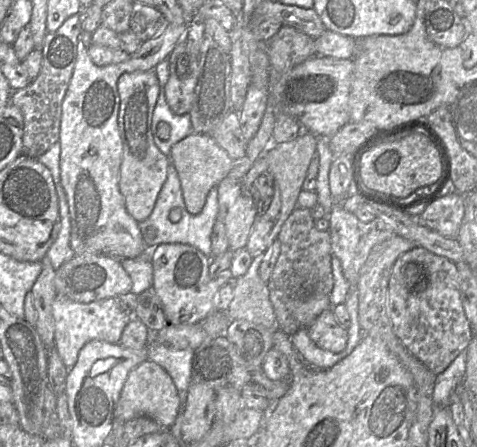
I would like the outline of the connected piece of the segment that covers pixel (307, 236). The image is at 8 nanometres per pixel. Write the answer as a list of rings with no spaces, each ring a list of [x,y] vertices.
[[[297,207],[283,224],[278,240],[281,251],[267,286],[277,329],[293,335],[300,329],[300,323],[294,318],[294,302],[312,295],[330,295],[332,292],[331,237],[328,231],[316,229],[311,209]]]

